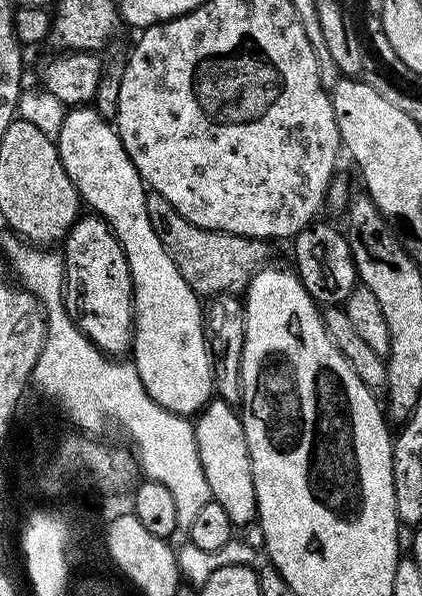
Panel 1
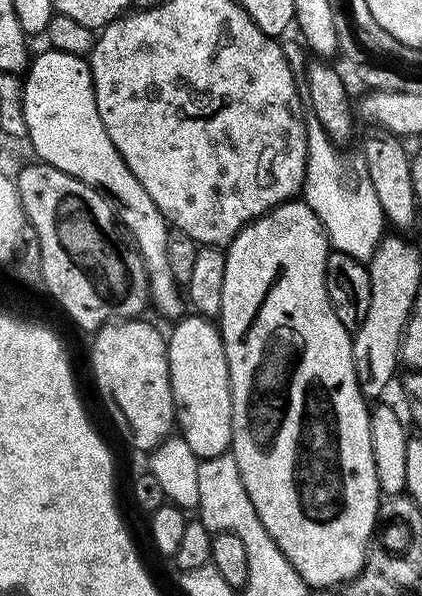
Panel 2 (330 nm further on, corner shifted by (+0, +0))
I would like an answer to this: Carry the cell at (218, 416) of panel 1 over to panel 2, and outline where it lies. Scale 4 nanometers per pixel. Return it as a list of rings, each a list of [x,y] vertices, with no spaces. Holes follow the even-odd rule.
[[[195,314],[173,324],[166,339],[178,435],[200,460],[225,455],[232,446],[232,387],[220,329],[211,319]]]

